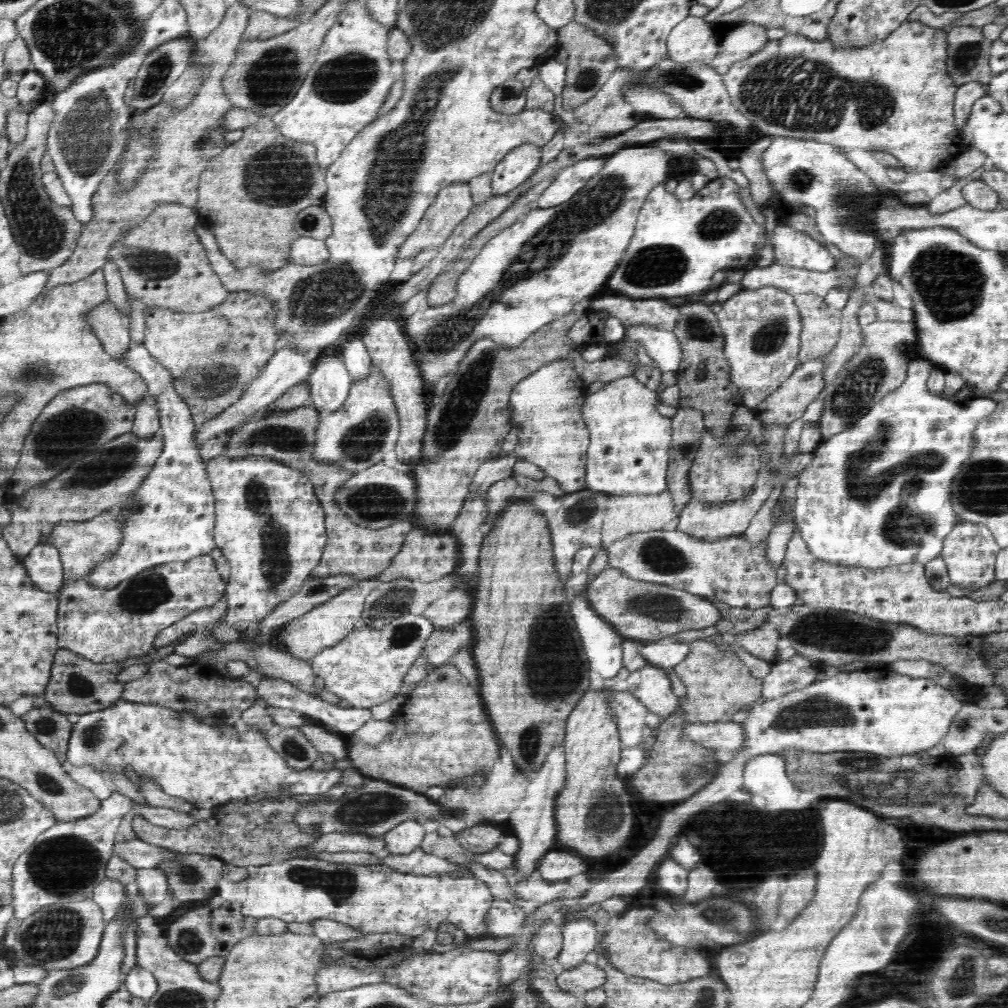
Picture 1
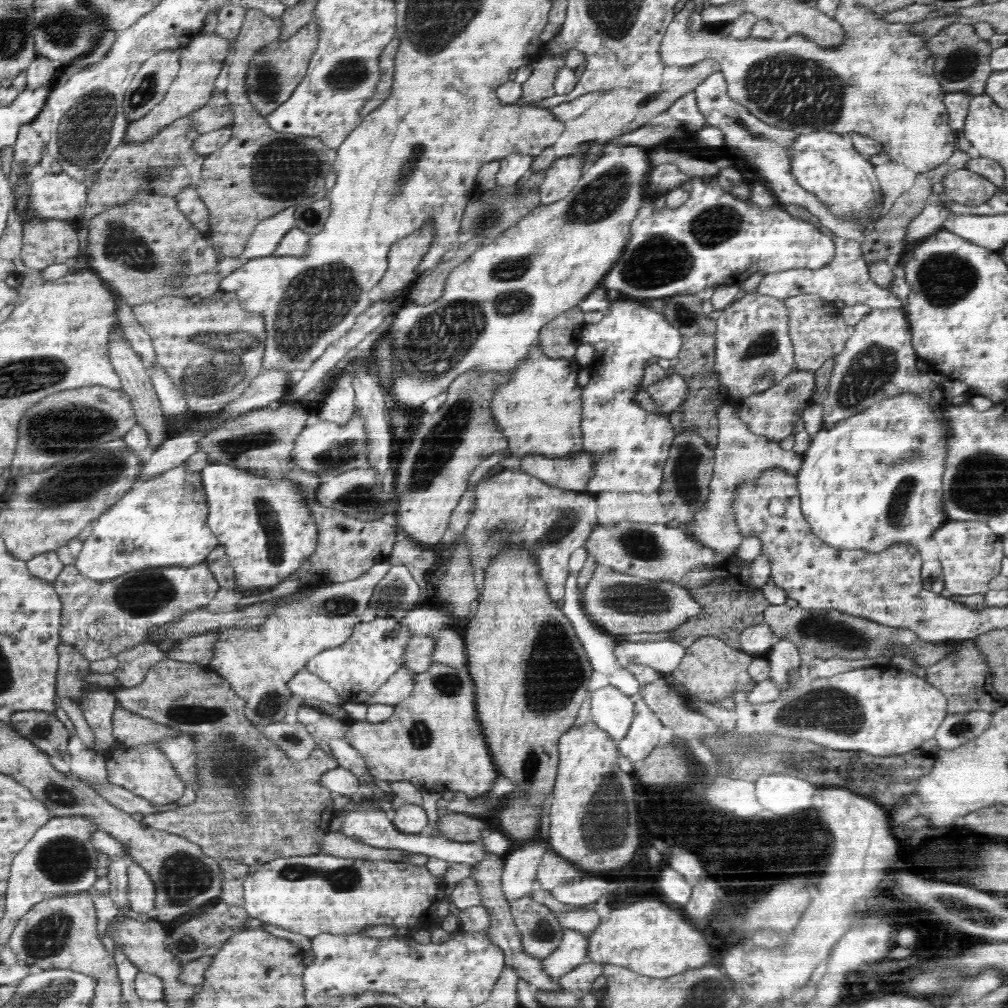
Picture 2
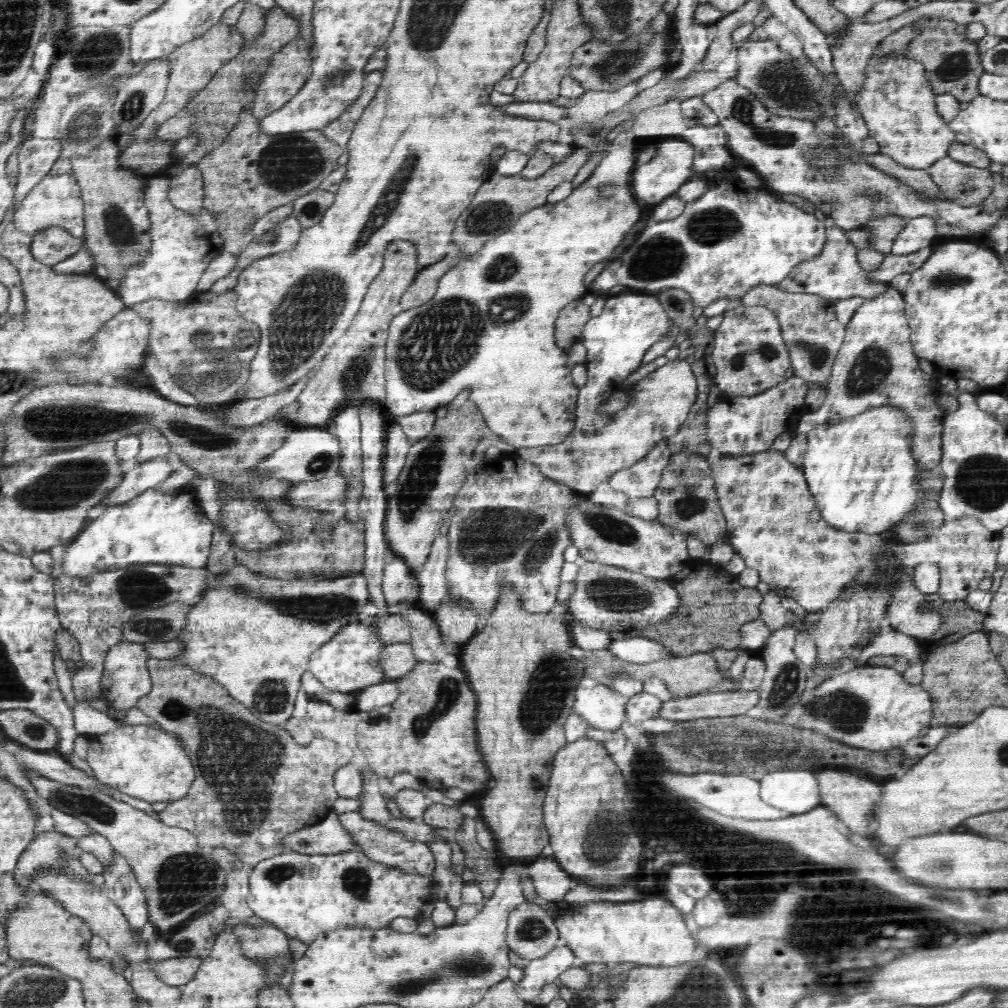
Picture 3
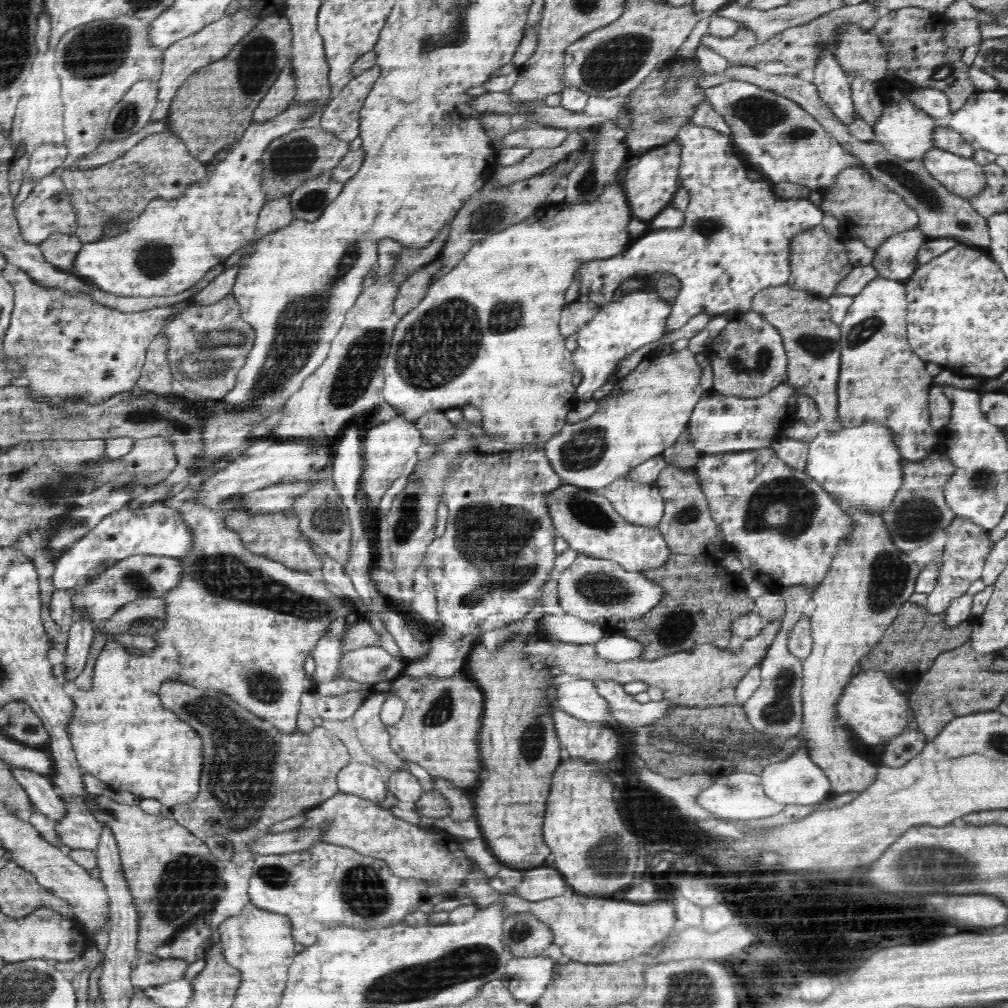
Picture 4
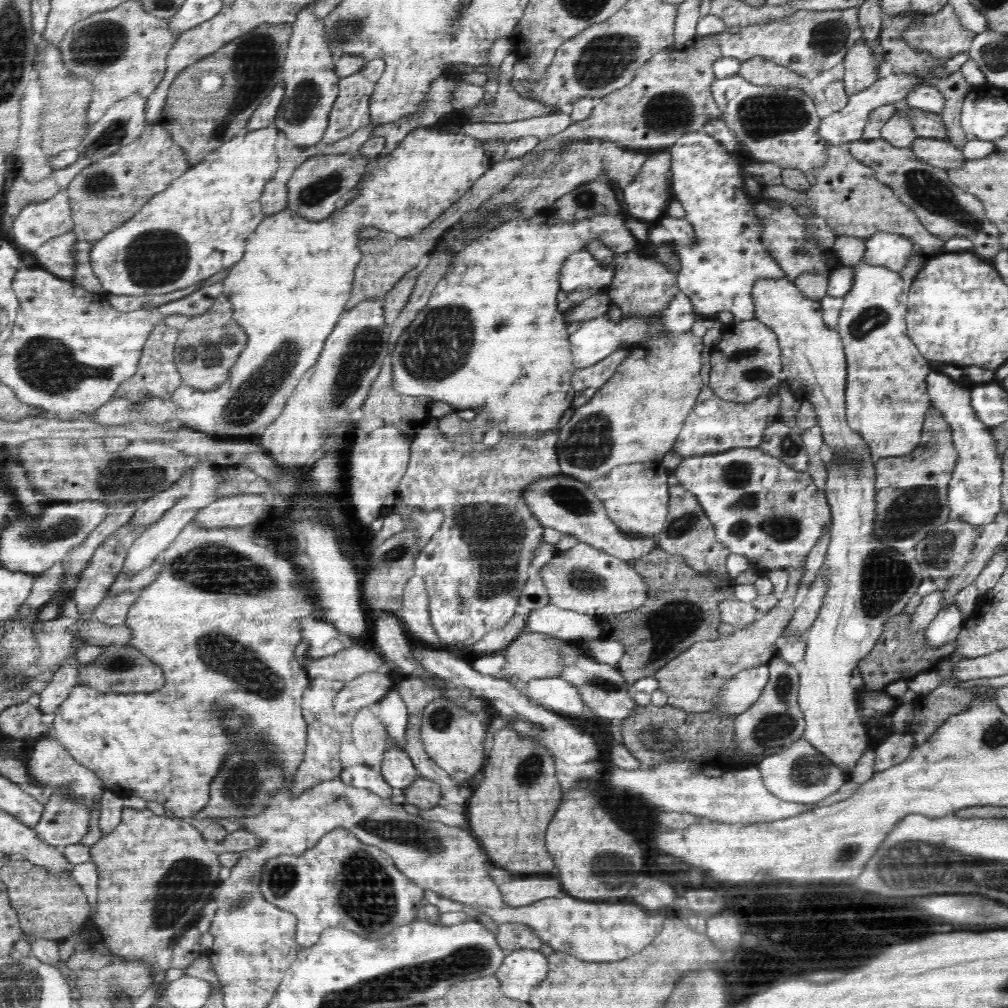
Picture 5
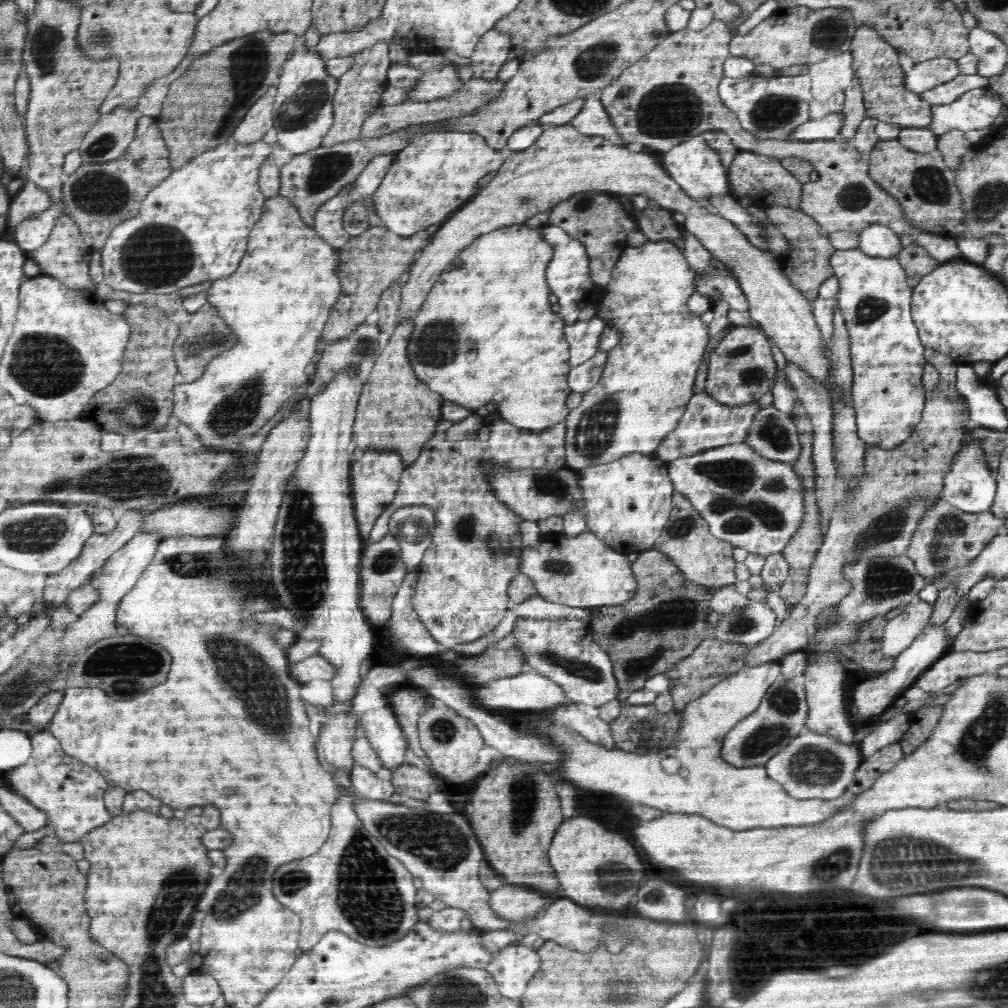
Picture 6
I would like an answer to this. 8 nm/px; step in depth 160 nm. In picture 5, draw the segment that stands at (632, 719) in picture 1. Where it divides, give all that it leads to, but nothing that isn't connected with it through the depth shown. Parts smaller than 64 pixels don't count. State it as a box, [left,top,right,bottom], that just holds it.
[527,677,597,718]

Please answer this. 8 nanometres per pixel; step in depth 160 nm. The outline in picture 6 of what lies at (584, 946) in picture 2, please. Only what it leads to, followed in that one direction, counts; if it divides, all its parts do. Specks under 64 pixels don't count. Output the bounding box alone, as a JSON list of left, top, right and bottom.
[486,944,540,998]

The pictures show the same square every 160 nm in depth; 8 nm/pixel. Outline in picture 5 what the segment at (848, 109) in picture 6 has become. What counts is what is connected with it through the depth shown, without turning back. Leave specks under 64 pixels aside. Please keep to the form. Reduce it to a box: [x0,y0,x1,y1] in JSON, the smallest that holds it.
[842,39,880,96]

